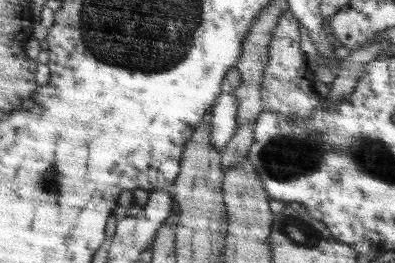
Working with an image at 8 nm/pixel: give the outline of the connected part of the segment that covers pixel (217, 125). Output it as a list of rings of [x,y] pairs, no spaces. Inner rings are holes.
[[[221,93],[213,105],[212,113],[212,144],[221,152],[224,146],[231,140],[235,134],[236,114],[238,111],[239,101],[233,93]]]

